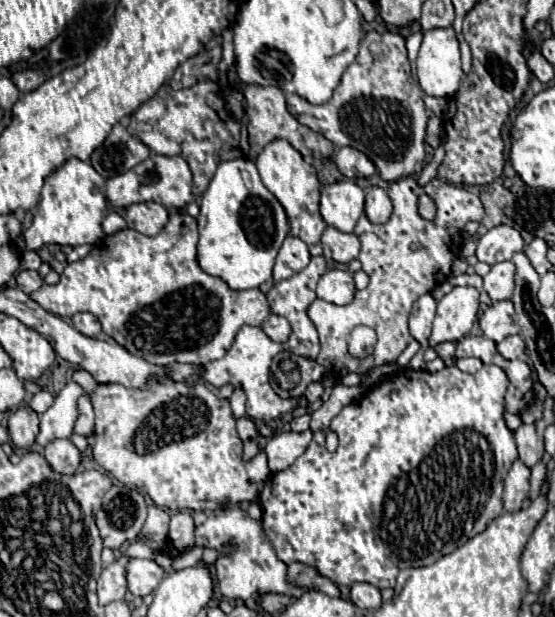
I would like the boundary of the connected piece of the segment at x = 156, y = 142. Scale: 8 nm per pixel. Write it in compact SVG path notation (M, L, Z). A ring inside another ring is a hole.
M198 82L192 88L172 90L168 84L130 114L128 132L162 156L182 156L194 176L194 194L202 196L222 160L243 157L239 146L240 123L226 110L214 82Z

